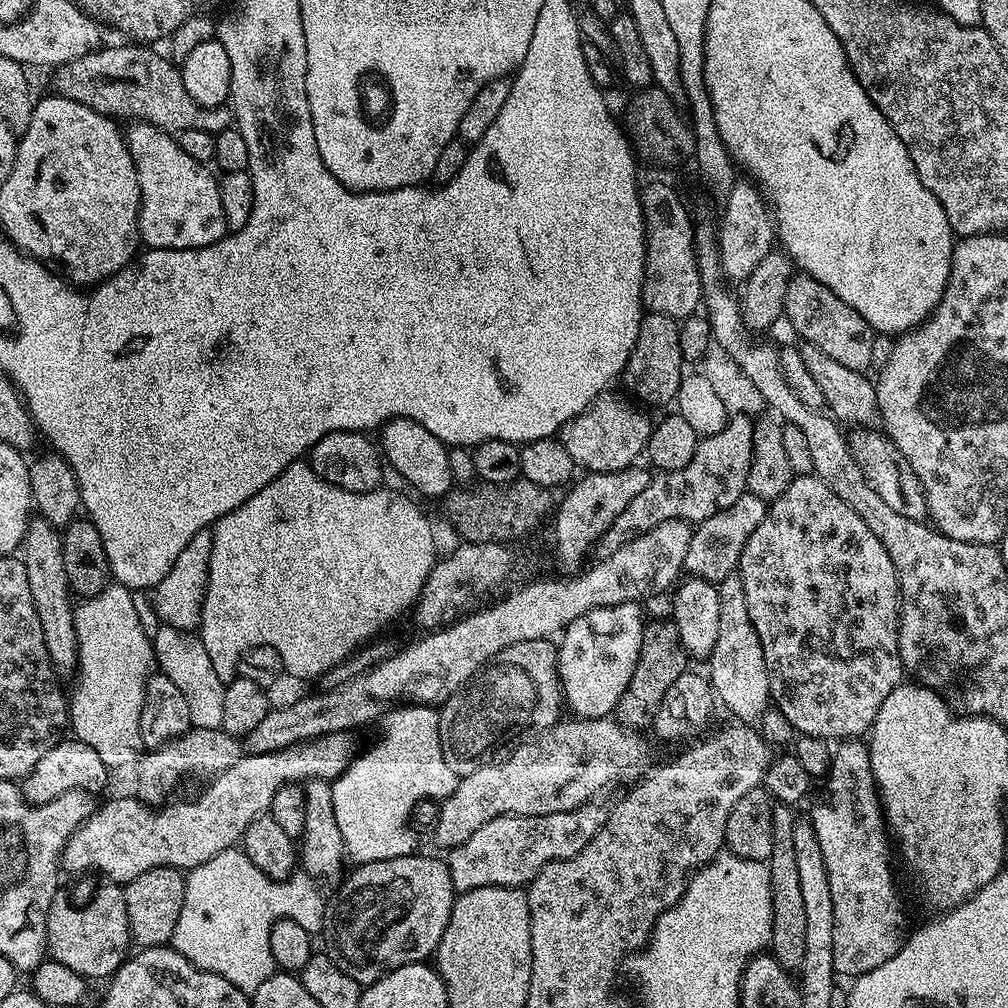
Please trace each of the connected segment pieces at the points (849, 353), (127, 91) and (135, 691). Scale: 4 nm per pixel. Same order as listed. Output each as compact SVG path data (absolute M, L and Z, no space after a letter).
M803 274L793 275L790 286L786 290L786 302L784 303L784 316L792 323L792 328L801 337L803 343L818 346L822 354L830 354L842 366L850 366L850 370L864 372L872 368L872 342L874 333L872 327L834 290L822 286L813 276Z
M124 42L128 44L120 44L117 48L107 48L107 46L101 46L96 49L96 51L91 52L90 54L86 54L82 58L74 58L70 62L66 62L65 64L59 65L51 73L52 76L52 84L54 87L55 95L65 96L66 98L70 98L74 102L82 102L86 106L90 106L94 109L95 112L100 112L104 116L111 116L113 118L121 118L120 116L129 116L129 121L139 122L141 124L149 124L150 126L154 126L155 128L161 128L163 132L171 132L173 134L179 134L185 132L186 130L202 130L203 132L211 132L213 134L221 132L222 130L226 130L227 128L233 127L234 124L234 113L231 107L221 106L219 108L207 108L206 106L202 106L198 102L194 102L194 98L190 98L190 94L186 94L186 86L182 86L182 78L180 77L180 69L177 67L175 63L167 55L159 56L158 53L155 52L155 47L152 46L141 46L136 42Z
M109 583L97 596L81 599L75 605L74 630L78 638L78 662L74 679L76 685L70 688L70 732L75 739L86 742L92 747L98 758L102 758L109 770L124 768L141 759L144 743L140 733L142 702L144 701L144 681L153 667L153 641L150 632L144 629L140 621L140 612L136 609L136 600L131 591L123 584Z

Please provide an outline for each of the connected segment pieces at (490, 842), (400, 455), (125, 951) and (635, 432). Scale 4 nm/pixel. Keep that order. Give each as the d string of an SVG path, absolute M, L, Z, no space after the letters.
M589 802L580 808L558 814L494 818L486 822L486 826L474 830L474 834L470 834L466 842L462 842L457 848L447 853L446 863L450 870L452 885L456 887L457 893L469 892L482 886L506 886L507 888L527 886L550 862L574 858L574 854L578 854L578 850L582 850L582 846L586 846L586 842L590 842L590 838L594 838L594 834L598 834L602 826L606 826L608 814L609 809L603 808L600 802Z
M396 416L379 429L378 435L380 435L378 444L386 457L387 467L391 471L393 468L406 483L413 484L422 495L444 498L453 491L454 481L450 470L449 449L437 436L430 434L426 426Z
M104 882L100 889L92 892L92 900L85 908L76 908L60 894L52 899L48 915L47 955L62 962L62 966L70 966L70 970L85 980L107 981L128 959L131 944L126 898L121 885Z
M612 391L600 392L588 405L587 411L565 422L558 433L571 460L583 471L617 472L631 467L639 454L641 457L647 449L652 422L633 401L630 403Z

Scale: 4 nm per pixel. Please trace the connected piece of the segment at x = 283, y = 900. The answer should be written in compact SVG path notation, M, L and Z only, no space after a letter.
M239 847L228 848L222 854L210 858L210 862L199 864L187 873L184 882L182 914L178 914L178 926L174 926L171 947L178 950L193 964L207 972L234 982L238 990L253 993L277 971L274 954L270 950L270 930L280 920L298 922L307 932L316 934L322 928L322 904L317 881L303 870L297 870L287 880L272 880Z

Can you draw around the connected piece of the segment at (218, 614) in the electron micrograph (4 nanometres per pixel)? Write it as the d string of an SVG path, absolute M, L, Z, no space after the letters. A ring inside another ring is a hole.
M297 462L291 464L286 470L282 470L282 474L274 478L274 482L262 486L262 490L258 490L254 498L246 498L242 506L230 510L230 514L216 521L210 531L212 549L210 550L208 589L204 595L202 618L198 629L198 639L204 644L206 653L212 657L217 655L217 650L239 654L245 652L247 648L265 644L278 650L285 673L289 677L292 675L296 680L312 680L315 676L316 679L323 677L329 668L336 667L361 646L367 645L375 637L372 635L382 631L395 616L402 615L407 608L409 611L415 605L422 586L438 559L436 536L432 533L432 524L428 521L427 514L410 497L403 496L400 492L391 492L387 486L371 490L339 488L323 480L308 462Z

